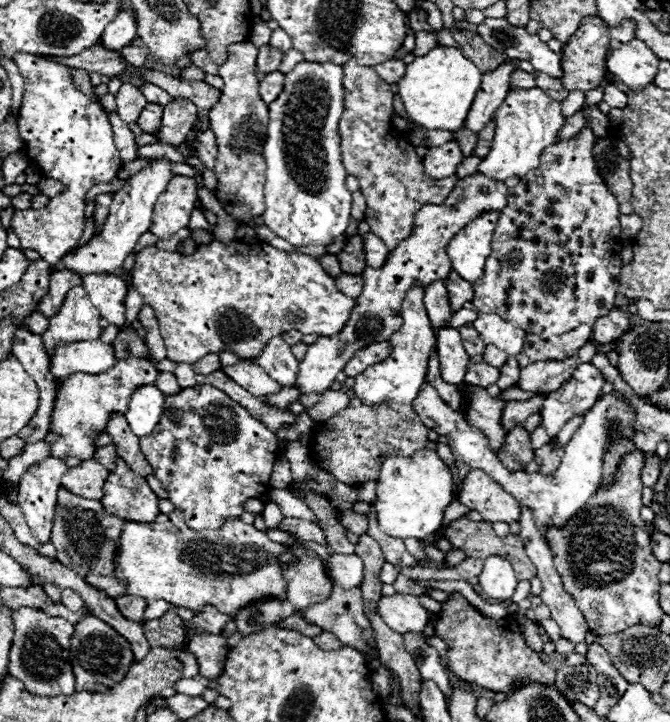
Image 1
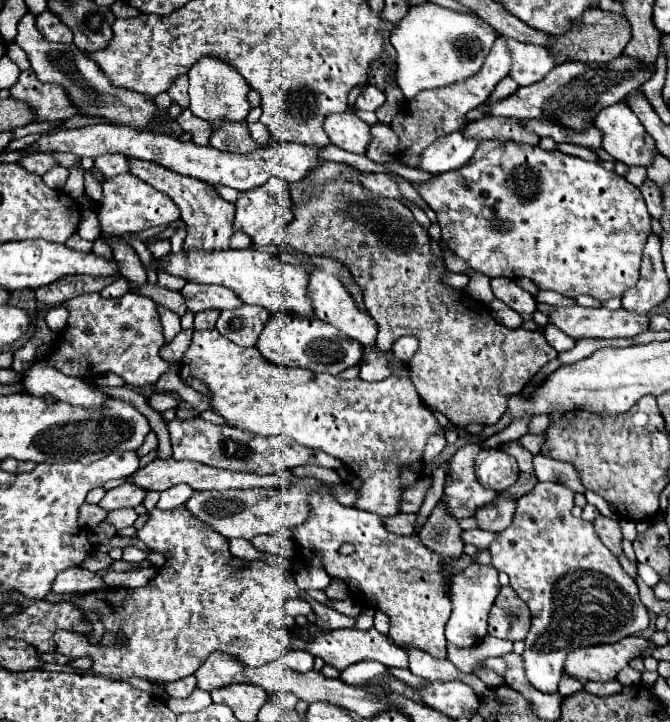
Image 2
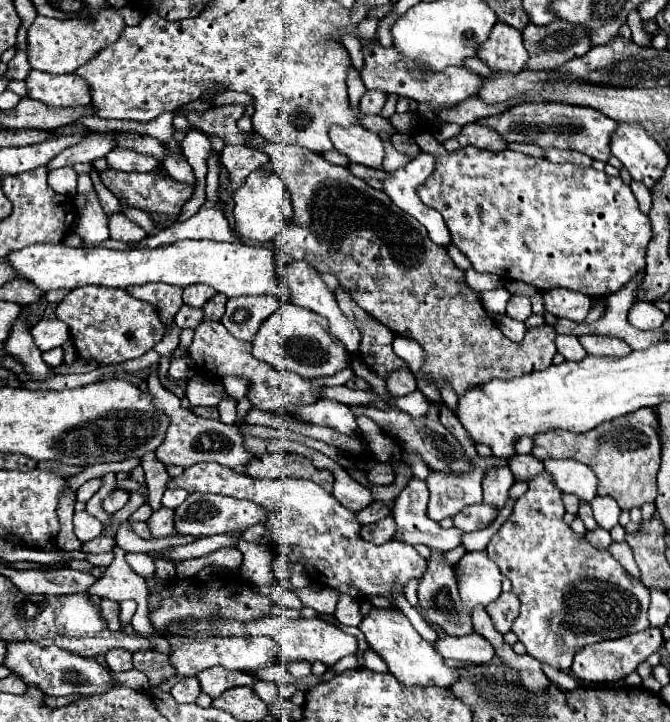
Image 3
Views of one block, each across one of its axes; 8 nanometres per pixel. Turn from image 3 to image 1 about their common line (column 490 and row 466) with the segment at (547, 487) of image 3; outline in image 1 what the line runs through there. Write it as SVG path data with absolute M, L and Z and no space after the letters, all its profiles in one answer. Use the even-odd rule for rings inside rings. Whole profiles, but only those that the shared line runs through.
M554 438L548 442L548 446L542 446L540 450L534 450L534 462L538 462L542 474L554 474L562 462L564 446L554 448Z

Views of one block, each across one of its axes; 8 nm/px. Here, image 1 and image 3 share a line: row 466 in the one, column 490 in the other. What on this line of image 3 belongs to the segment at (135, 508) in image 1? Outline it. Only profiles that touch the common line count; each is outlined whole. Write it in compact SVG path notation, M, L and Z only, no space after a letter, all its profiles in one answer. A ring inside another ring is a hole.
M516 104L508 112L500 112L496 116L488 116L478 120L478 124L496 130L506 142L524 142L536 144L542 148L560 148L560 150L576 150L592 160L608 162L610 154L610 138L618 124L608 120L602 112L584 106L568 106L568 104Z

